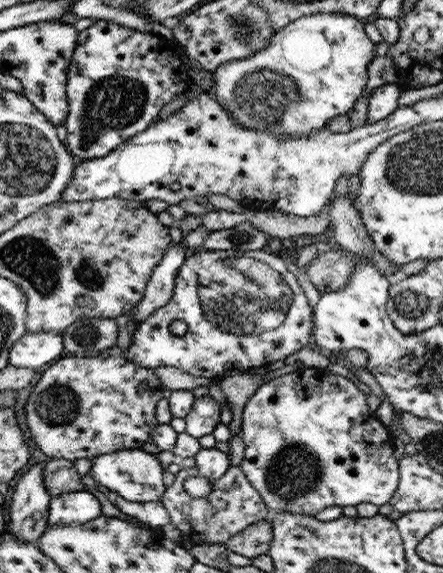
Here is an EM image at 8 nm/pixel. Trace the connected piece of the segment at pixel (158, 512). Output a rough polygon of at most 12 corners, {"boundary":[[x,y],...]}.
{"boundary":[[107,491],[123,514],[151,527],[170,524],[161,501],[133,502]]}

